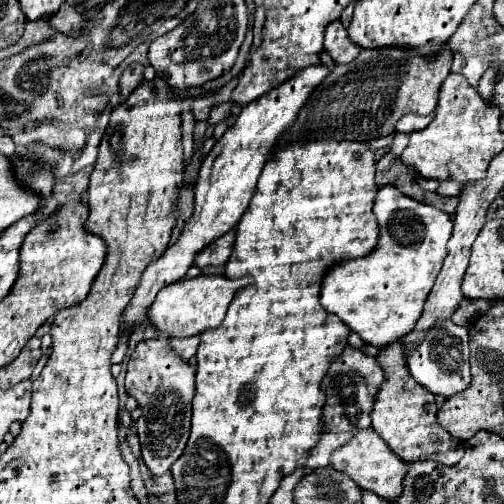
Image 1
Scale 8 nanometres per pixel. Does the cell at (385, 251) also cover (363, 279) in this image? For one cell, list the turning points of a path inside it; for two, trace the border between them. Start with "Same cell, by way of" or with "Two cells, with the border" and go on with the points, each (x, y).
Same cell, by way of (366, 280)

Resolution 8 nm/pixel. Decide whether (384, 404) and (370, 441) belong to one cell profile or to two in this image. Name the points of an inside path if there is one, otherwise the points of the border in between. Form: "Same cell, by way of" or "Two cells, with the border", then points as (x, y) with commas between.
Two cells, with the border (371, 427), (374, 428), (384, 439), (384, 442), (402, 460), (407, 462)

